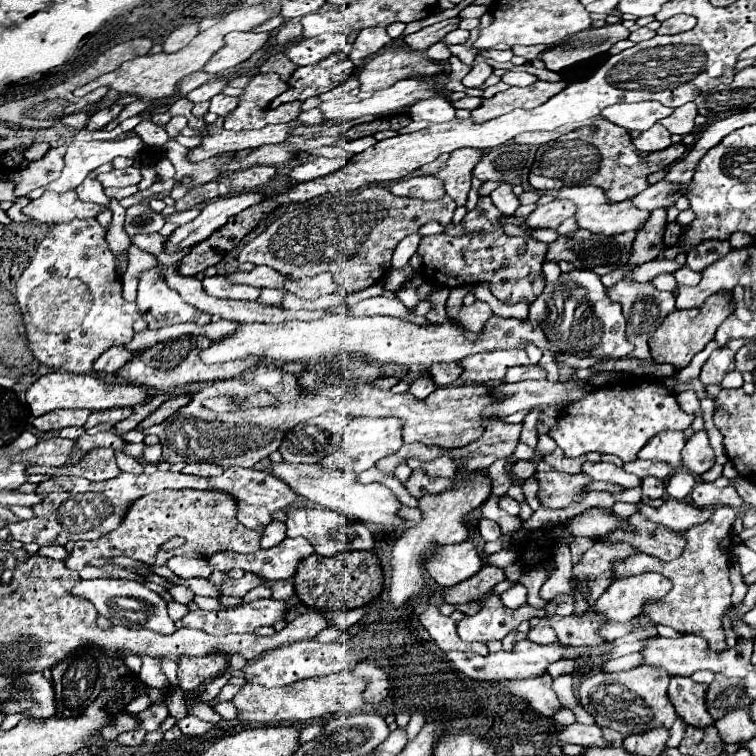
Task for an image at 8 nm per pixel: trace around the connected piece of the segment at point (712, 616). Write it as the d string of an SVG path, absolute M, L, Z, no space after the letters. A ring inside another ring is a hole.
M729 506L715 508L715 514L711 520L685 532L687 548L683 556L673 562L663 562L645 552L637 552L629 556L625 562L621 562L619 566L615 566L617 578L629 578L629 576L643 574L643 572L659 572L665 578L669 578L673 582L673 590L657 602L647 602L647 606L643 606L643 614L649 616L649 620L655 624L665 624L679 632L687 632L687 634L699 634L707 638L709 646L715 650L727 648L721 618L723 618L725 608L731 606L729 554L719 548L719 542L729 536L735 516L737 516L735 510Z

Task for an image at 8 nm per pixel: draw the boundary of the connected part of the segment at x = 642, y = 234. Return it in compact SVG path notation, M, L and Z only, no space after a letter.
M653 210L651 218L647 220L647 224L643 226L643 230L637 232L635 238L635 246L637 250L633 250L633 264L643 264L647 260L653 260L661 254L663 250L663 232L665 232L665 224L667 224L667 210Z

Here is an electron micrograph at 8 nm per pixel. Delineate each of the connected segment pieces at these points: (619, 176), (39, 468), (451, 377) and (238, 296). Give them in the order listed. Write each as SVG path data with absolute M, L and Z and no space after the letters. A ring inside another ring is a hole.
M601 118L597 128L579 128L567 136L561 136L555 142L539 146L531 168L529 184L537 190L567 188L573 184L593 184L601 186L611 202L623 202L625 198L633 198L649 186L649 174L677 162L683 154L683 144L673 144L663 152L635 150L627 130Z
M107 448L91 450L91 454L85 456L79 464L63 467L52 467L46 465L30 465L26 472L28 474L41 474L53 476L85 476L89 480L109 480L119 474L115 452Z
M451 362L451 364L433 364L429 368L431 376L433 376L433 382L437 386L449 386L453 382L459 380L459 374L461 374L461 366Z
M213 276L203 280L205 292L215 298L231 298L231 300L257 300L259 298L259 288L253 286L237 286L229 284L223 276Z

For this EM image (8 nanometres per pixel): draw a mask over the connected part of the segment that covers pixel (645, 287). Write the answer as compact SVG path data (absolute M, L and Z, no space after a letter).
M619 280L613 288L607 290L607 296L611 300L623 304L623 316L627 320L627 340L635 346L631 356L633 358L643 358L643 360L649 358L647 340L661 326L663 318L669 316L675 310L675 296L673 296L673 292L661 292L651 282L639 284L639 282L631 282L631 280Z

